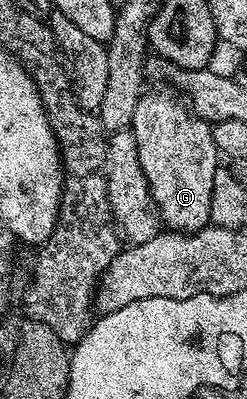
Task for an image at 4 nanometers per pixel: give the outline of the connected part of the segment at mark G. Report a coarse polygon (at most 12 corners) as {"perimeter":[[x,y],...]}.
{"perimeter":[[171,89],[140,95],[130,127],[161,223],[212,220],[212,126]]}

